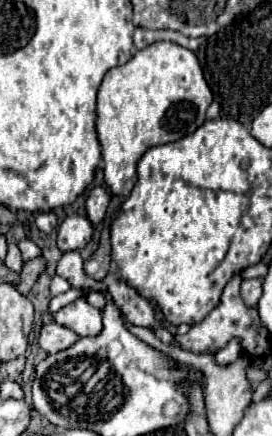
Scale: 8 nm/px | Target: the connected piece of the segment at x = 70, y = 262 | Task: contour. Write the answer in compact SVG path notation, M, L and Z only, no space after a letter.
M67 251L57 263L57 273L61 277L69 279L73 287L91 287L91 289L97 289L97 291L107 291L103 283L85 275L83 259L81 259L79 251Z

